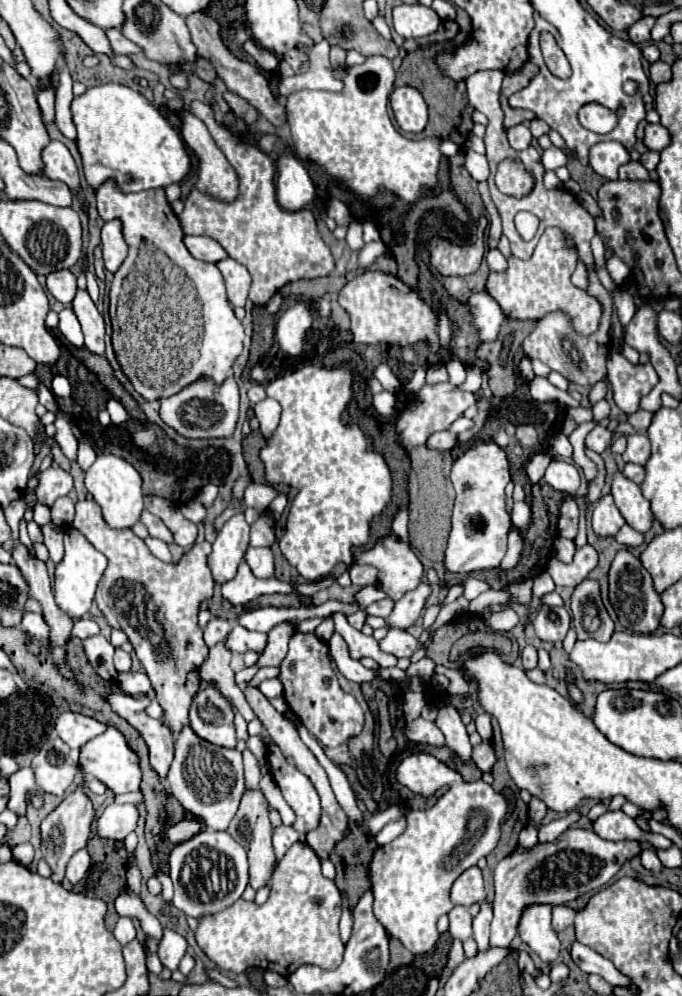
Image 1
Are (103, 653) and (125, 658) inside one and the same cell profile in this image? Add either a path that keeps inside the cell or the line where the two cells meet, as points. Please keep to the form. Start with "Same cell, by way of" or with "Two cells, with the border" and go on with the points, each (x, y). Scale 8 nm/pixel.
Two cells, with the border (116, 648), (114, 654), (114, 666), (115, 669), (118, 671), (118, 674)

